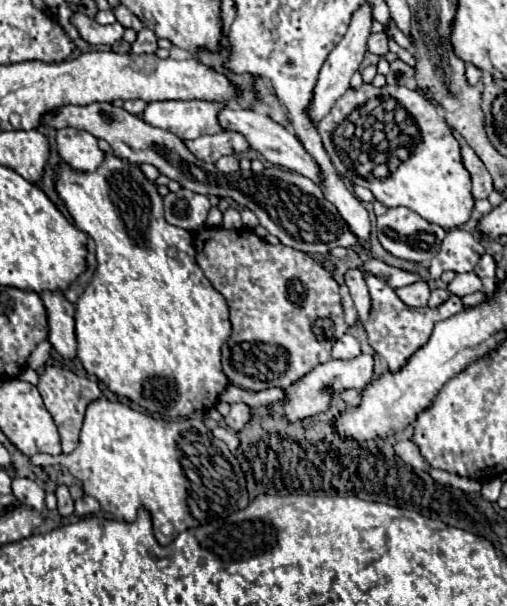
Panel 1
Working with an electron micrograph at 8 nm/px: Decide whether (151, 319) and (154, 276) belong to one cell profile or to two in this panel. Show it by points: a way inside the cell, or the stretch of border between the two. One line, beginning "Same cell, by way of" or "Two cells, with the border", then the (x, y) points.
Same cell, by way of (149, 280)

